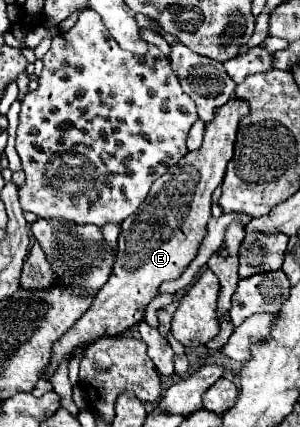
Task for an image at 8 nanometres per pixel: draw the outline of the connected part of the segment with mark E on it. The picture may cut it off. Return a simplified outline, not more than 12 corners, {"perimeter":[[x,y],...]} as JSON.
{"perimeter":[[247,100],[121,222],[113,272],[55,342],[65,354],[141,322],[195,258]]}

